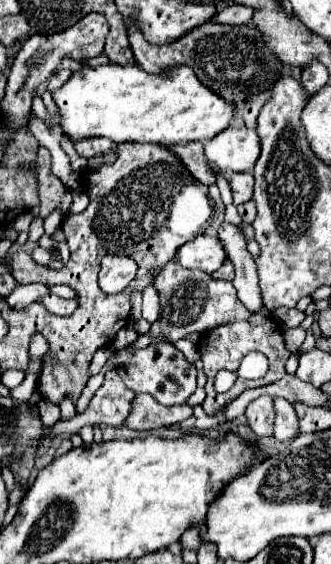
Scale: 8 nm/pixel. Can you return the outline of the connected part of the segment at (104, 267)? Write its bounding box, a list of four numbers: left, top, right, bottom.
[99,256,137,294]

